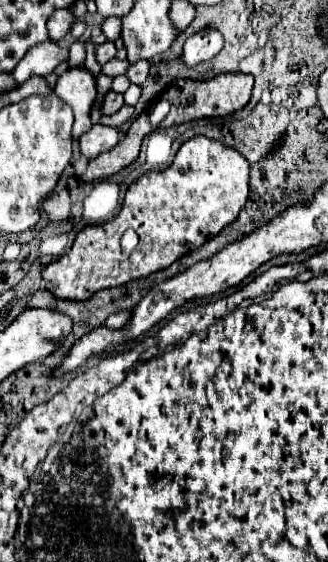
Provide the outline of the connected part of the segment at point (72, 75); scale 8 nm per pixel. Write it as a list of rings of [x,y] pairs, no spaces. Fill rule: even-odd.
[[[68,68],[58,76],[54,92],[72,108],[74,128],[72,136],[80,138],[92,128],[90,108],[96,98],[96,80],[86,68]]]

